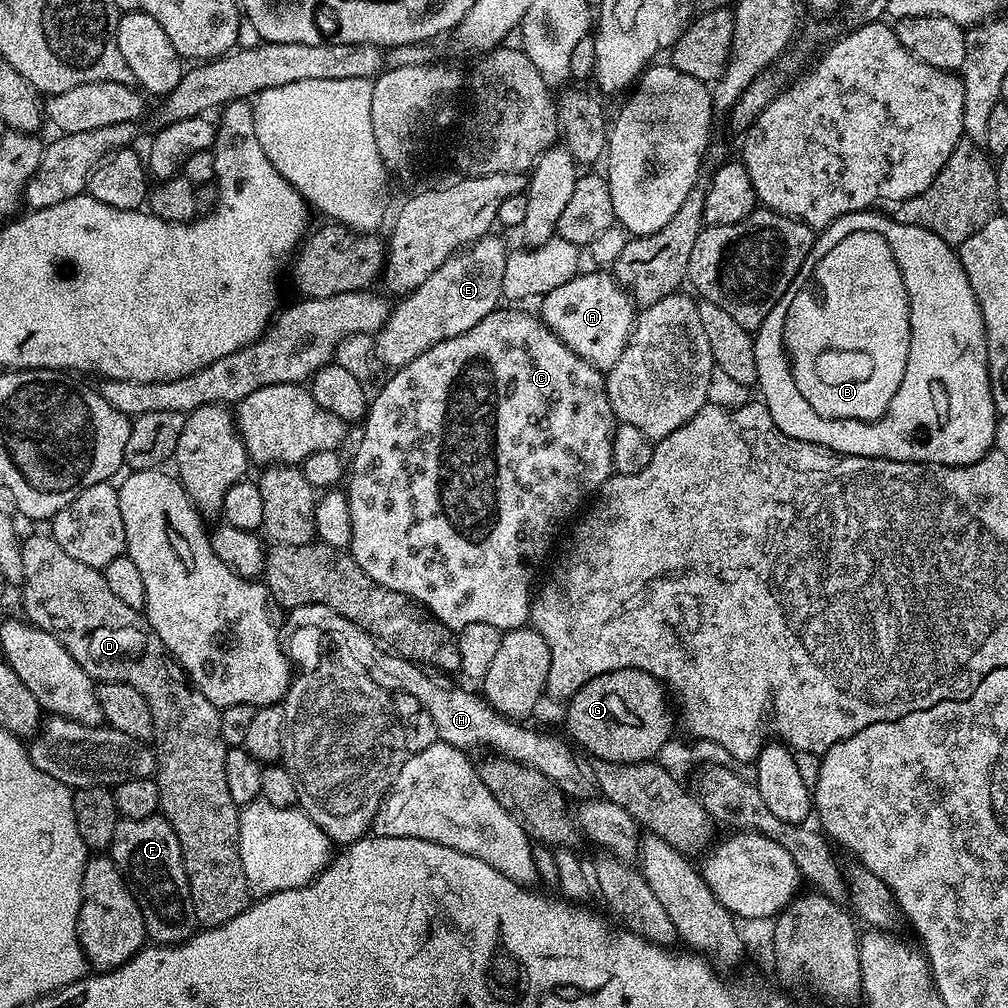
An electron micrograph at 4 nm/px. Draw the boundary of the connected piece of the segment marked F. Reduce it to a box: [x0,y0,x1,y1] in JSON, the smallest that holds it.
[110,814,194,946]

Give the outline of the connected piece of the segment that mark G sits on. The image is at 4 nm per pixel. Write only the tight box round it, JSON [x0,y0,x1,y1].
[563,668,672,764]

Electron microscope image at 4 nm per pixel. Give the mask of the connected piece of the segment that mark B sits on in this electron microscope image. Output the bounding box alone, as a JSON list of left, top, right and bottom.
[770,222,910,422]

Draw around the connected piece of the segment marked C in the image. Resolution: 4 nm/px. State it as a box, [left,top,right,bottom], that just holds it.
[346,311,614,630]

